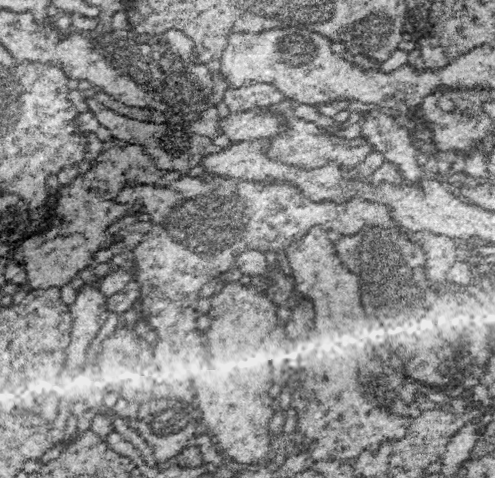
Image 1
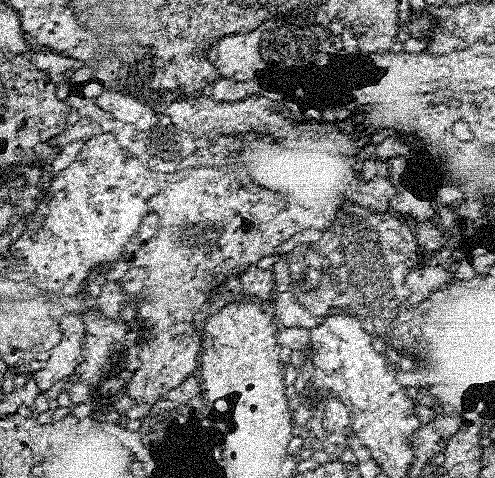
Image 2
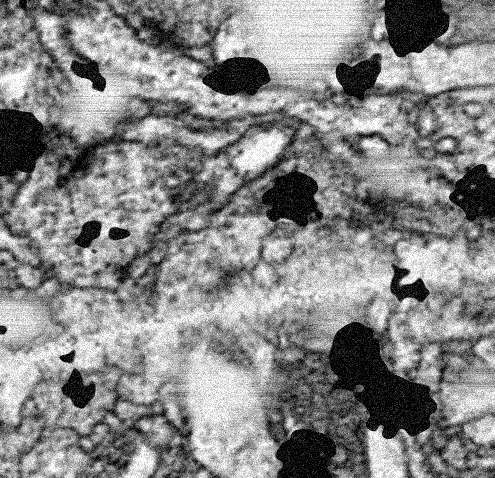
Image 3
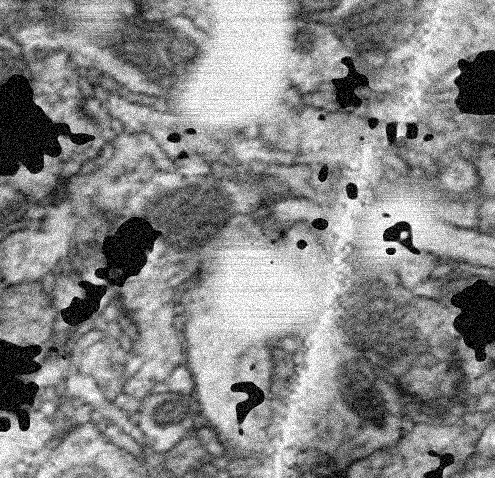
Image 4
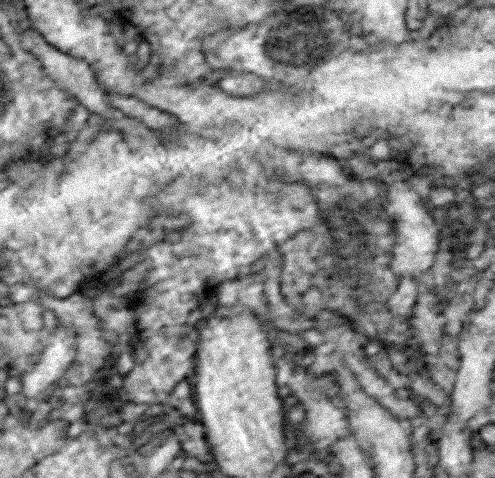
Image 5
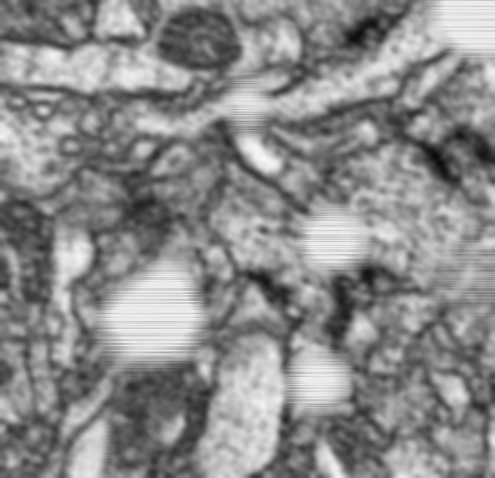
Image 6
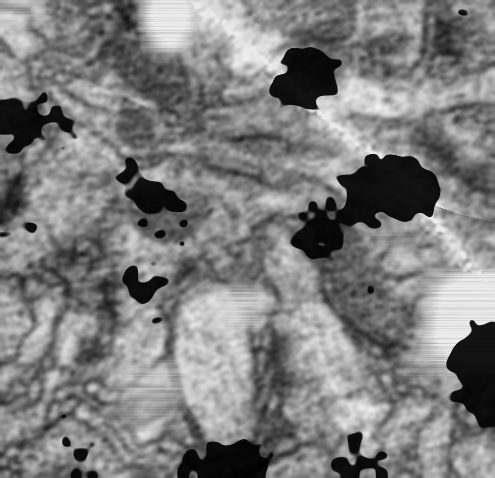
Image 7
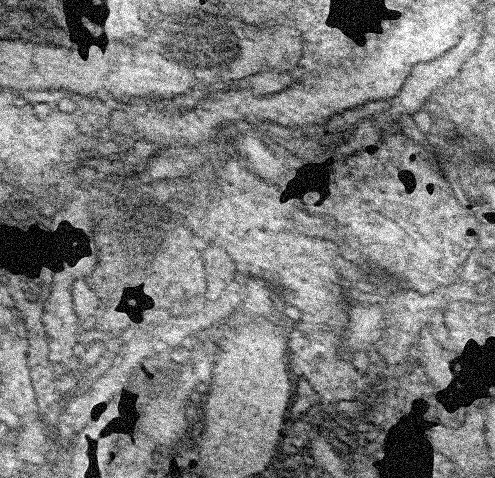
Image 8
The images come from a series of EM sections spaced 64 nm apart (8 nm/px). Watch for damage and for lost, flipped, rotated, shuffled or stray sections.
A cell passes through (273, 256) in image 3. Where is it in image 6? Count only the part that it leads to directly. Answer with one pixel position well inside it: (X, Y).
(222, 270)

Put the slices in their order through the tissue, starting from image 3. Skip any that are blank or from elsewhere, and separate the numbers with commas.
3, 6, 8, 5, 2, 7, 1, 4

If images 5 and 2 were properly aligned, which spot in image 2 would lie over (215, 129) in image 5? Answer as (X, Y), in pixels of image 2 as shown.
(206, 129)

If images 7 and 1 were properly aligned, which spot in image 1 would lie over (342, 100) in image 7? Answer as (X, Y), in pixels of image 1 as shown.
(324, 82)

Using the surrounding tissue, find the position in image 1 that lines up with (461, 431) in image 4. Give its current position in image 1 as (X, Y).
(469, 418)

